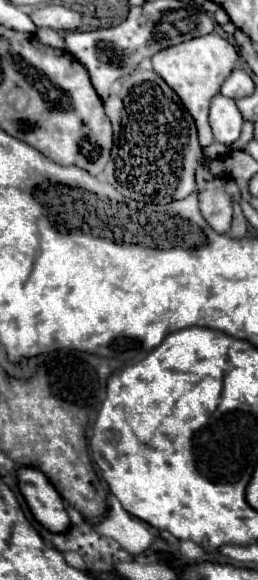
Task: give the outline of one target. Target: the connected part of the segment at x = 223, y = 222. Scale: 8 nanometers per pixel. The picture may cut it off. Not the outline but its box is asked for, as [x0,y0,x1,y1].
[197,158,231,234]

